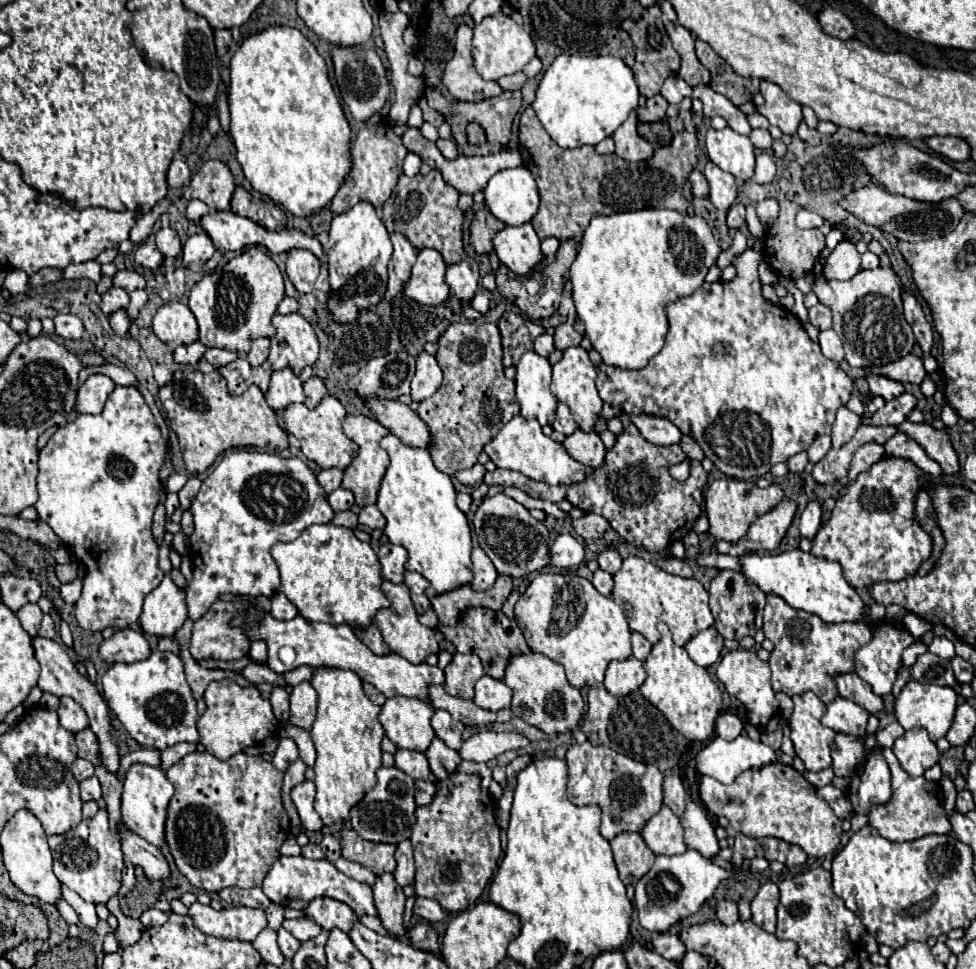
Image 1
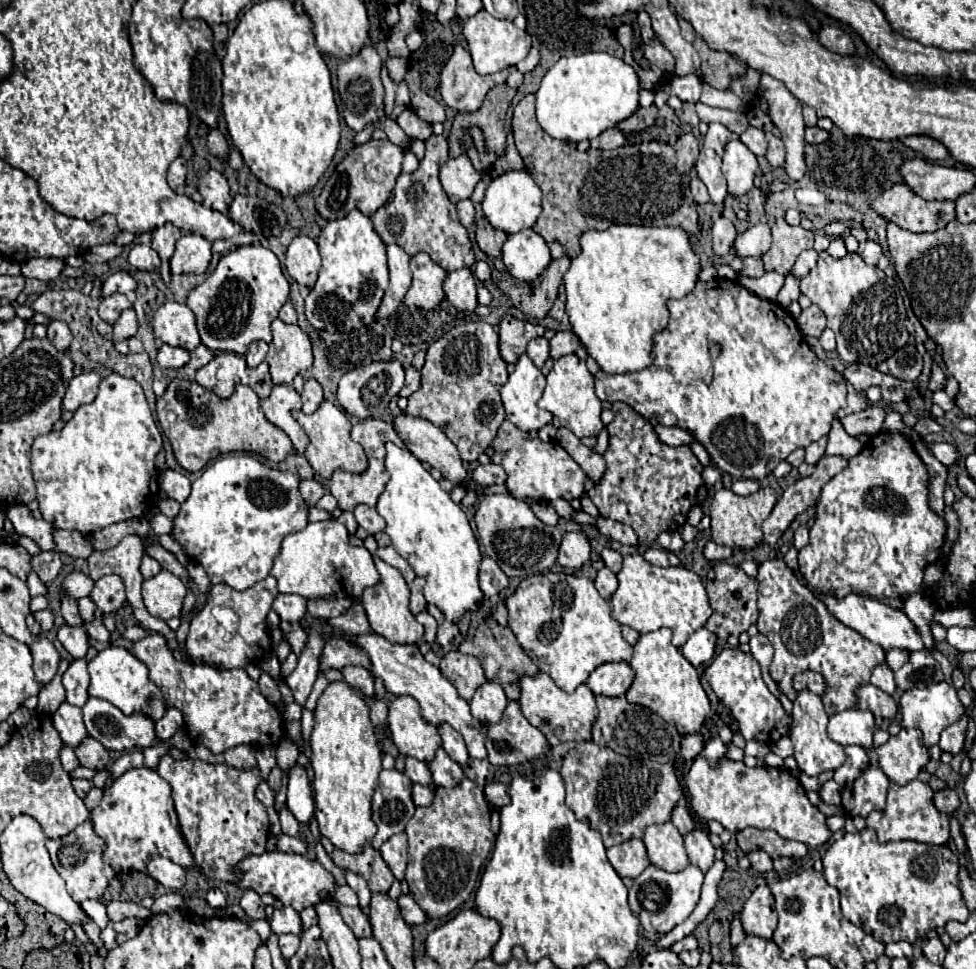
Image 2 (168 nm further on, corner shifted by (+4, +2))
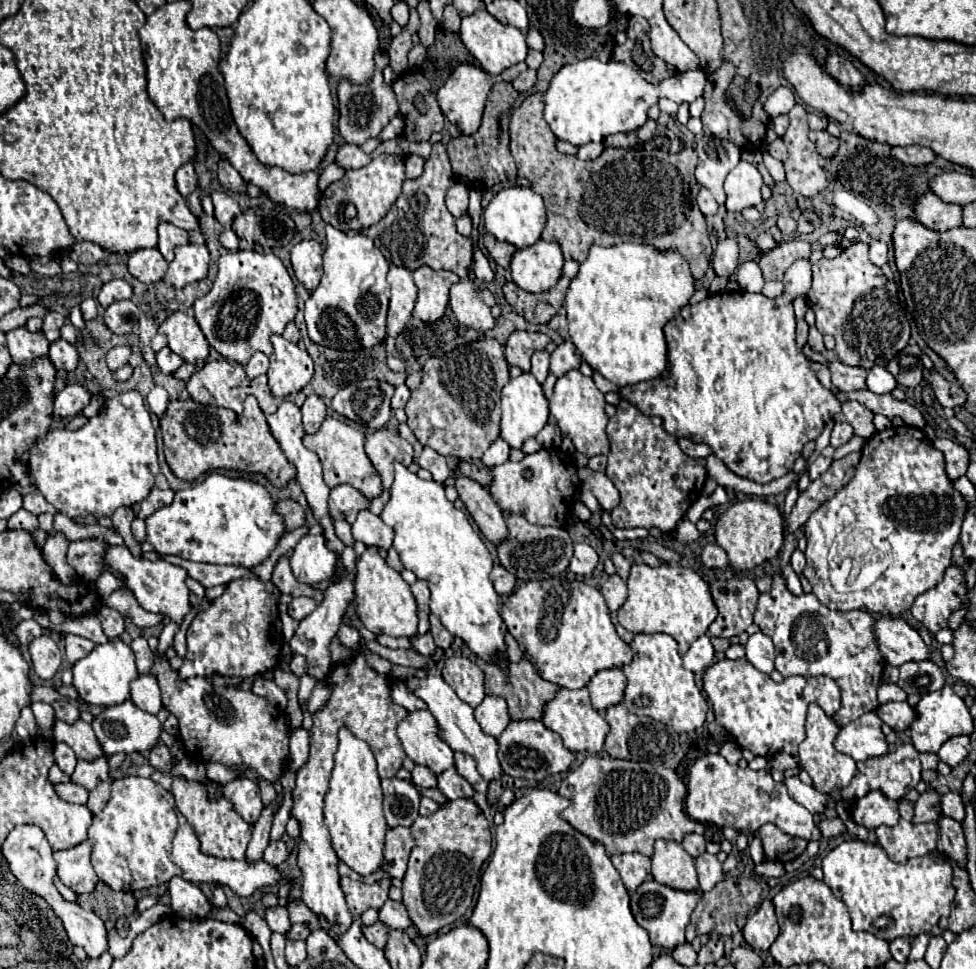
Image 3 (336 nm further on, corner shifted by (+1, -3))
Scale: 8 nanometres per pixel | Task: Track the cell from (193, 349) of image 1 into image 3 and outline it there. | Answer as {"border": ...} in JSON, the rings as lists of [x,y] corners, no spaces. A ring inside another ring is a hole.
{"border":[[[167,346],[157,352],[157,368],[163,374],[173,374],[181,364],[183,364],[183,360],[175,352],[171,352]]]}

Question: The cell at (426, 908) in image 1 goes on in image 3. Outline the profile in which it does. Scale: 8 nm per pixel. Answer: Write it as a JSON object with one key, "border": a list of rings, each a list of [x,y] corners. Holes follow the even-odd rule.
{"border":[[[387,900],[383,908],[379,908],[379,922],[383,922],[387,928],[393,928],[393,930],[405,930],[413,924],[407,916],[405,906],[393,900]]]}

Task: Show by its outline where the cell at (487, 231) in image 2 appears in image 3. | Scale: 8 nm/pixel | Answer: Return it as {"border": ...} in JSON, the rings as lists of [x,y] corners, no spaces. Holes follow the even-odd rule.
{"border":[[[485,234],[483,240],[485,240],[485,248],[487,248],[489,256],[491,256],[499,266],[503,266],[505,270],[509,270],[511,258],[513,258],[513,254],[517,252],[517,248],[515,248],[513,244],[509,244],[509,242],[499,242],[499,240],[495,240],[491,234]]]}

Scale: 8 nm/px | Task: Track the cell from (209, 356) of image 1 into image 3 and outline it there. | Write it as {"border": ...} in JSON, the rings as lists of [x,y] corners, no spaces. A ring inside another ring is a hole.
{"border":[[[185,362],[185,364],[181,364],[181,366],[175,370],[173,376],[179,378],[179,380],[183,380],[183,382],[187,382],[187,380],[191,378],[191,374],[197,372],[199,368],[201,368],[201,364],[187,364],[187,362]]]}

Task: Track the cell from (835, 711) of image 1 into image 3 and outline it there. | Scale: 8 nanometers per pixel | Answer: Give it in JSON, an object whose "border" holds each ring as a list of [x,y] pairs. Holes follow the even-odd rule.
{"border":[[[875,712],[863,714],[861,718],[841,728],[835,740],[835,748],[851,756],[855,762],[885,756],[887,742],[885,742],[885,734],[881,732],[881,724],[883,722]]]}

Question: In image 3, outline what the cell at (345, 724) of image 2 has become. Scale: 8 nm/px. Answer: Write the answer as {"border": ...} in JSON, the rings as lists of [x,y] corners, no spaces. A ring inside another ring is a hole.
{"border":[[[347,728],[339,730],[339,750],[335,752],[335,768],[331,772],[329,792],[325,796],[325,826],[331,832],[333,848],[351,870],[359,876],[369,876],[383,864],[385,832],[383,818],[383,792],[377,776],[377,764],[371,748],[355,738]]]}

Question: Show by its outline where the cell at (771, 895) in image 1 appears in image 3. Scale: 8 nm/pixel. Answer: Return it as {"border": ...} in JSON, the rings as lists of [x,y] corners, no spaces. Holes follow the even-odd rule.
{"border":[[[763,900],[759,908],[747,918],[743,938],[755,952],[769,952],[769,946],[779,936],[779,924],[771,900]]]}

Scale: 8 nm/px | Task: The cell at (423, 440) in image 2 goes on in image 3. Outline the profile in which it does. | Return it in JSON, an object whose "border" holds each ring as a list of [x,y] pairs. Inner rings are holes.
{"border":[[[463,474],[455,476],[455,488],[459,492],[459,498],[465,502],[465,508],[473,516],[475,524],[479,526],[481,534],[489,542],[499,546],[509,536],[509,532],[507,532],[503,512],[493,502],[491,494],[483,486],[479,486],[477,482],[465,478]]]}

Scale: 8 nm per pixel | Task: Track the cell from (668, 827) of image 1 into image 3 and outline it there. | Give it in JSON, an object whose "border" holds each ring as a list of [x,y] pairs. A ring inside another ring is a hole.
{"border":[[[657,840],[653,854],[653,878],[669,888],[683,892],[697,892],[699,880],[693,858],[685,848],[671,840]]]}

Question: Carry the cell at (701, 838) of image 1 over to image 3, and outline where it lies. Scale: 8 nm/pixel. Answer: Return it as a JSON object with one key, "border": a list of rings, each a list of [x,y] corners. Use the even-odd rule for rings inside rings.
{"border":[[[701,854],[695,858],[695,866],[697,866],[697,874],[699,874],[699,884],[703,892],[709,892],[717,882],[721,882],[725,878],[721,862],[717,860],[717,856],[711,854]]]}

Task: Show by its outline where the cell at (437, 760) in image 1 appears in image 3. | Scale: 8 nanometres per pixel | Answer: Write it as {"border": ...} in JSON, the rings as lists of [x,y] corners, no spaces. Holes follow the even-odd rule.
{"border":[[[455,768],[445,770],[443,774],[437,776],[439,790],[447,796],[447,800],[457,800],[457,798],[471,798],[474,795],[474,789],[471,784],[457,774]]]}

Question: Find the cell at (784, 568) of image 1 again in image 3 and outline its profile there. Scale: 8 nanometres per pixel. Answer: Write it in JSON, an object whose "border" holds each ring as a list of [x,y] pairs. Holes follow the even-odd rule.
{"border":[[[877,618],[875,638],[887,664],[901,666],[905,662],[929,660],[931,652],[923,638],[901,618]]]}

